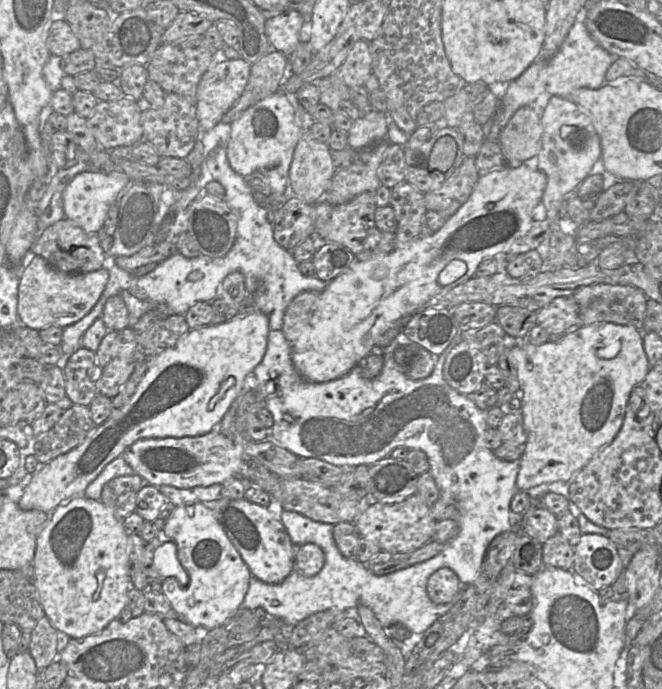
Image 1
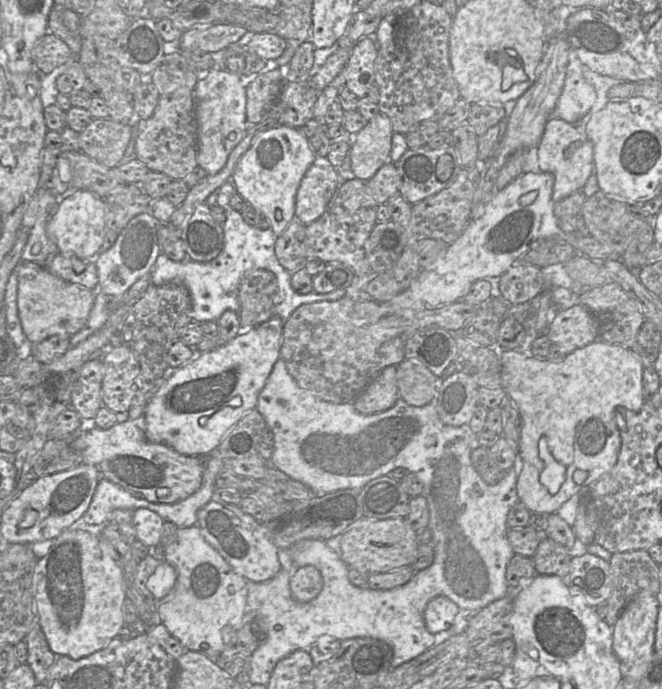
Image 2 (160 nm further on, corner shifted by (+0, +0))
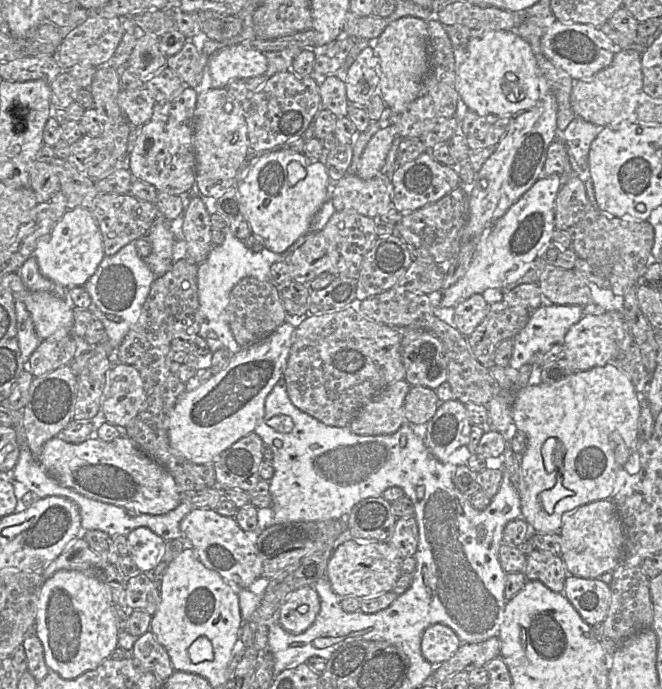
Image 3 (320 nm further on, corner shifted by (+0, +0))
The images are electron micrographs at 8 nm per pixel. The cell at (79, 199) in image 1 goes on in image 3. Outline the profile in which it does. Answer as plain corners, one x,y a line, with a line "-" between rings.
83,207
67,210
50,233
38,240
33,256
47,279
66,288
84,286
105,256
102,235
91,211

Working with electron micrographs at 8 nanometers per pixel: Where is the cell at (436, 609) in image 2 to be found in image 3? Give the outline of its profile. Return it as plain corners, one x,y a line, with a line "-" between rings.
436,623
423,632
421,651
424,658
436,667
449,660
460,644
461,641
450,627

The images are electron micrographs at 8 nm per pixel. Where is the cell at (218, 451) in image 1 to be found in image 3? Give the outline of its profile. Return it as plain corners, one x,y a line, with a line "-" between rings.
95,434
82,443
65,441
61,435
47,441
37,460
46,473
61,485
96,501
120,506
131,514
162,515
170,512
182,502
182,492
173,476
160,464
147,456
126,436
113,441
99,439

